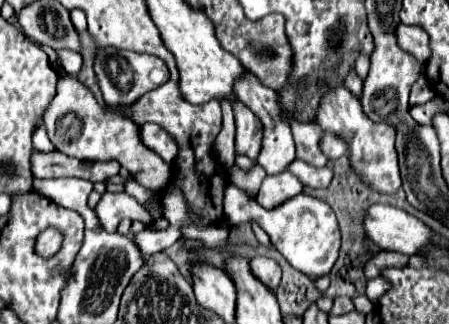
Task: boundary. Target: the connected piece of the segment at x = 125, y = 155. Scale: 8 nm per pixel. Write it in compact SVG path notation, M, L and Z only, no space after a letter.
M74 76L58 78L56 94L44 110L44 126L54 148L72 158L118 160L122 168L126 168L132 176L140 174L140 184L150 190L164 190L164 186L168 184L172 168L154 150L144 146L138 124L128 122L128 118L124 120L122 116L102 108L92 92Z

